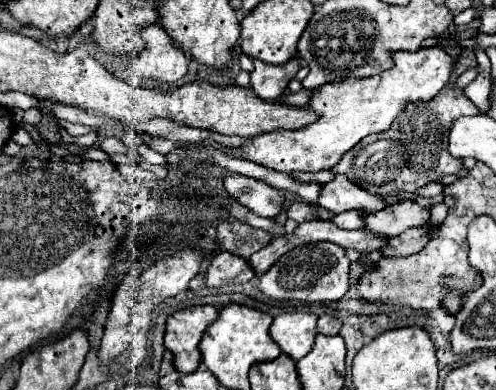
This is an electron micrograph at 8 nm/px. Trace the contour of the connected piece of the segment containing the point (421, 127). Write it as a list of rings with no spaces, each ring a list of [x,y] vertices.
[[[462,47],[462,53],[452,67],[450,83],[442,89],[442,93],[438,93],[438,97],[410,103],[386,133],[364,137],[358,145],[354,145],[354,149],[350,149],[350,153],[344,153],[338,165],[334,165],[332,173],[342,173],[358,187],[378,193],[380,197],[404,191],[414,193],[432,181],[440,181],[444,175],[456,175],[462,169],[462,159],[456,159],[448,153],[450,127],[458,117],[472,115],[472,103],[464,91],[456,87],[456,79],[474,67],[474,51],[470,47]]]

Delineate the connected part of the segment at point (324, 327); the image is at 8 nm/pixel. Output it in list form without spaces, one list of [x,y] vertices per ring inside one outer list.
[[[324,313],[318,317],[318,333],[322,333],[322,335],[336,335],[340,331],[340,327],[342,327],[342,323],[334,315]]]

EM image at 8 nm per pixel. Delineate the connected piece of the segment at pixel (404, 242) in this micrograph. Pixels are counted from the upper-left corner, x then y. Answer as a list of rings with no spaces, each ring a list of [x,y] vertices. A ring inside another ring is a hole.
[[[408,229],[396,237],[392,237],[386,245],[386,249],[382,249],[384,257],[394,256],[410,256],[418,253],[430,239],[434,237],[434,233],[430,233],[430,237],[422,237],[420,229]]]

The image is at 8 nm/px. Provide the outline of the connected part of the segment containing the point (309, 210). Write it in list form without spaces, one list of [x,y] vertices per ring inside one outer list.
[[[292,201],[286,207],[286,213],[290,219],[294,219],[296,223],[304,223],[304,221],[312,221],[312,219],[324,219],[330,221],[334,219],[334,213],[328,213],[326,209],[322,209],[320,205],[308,205],[304,201]]]

